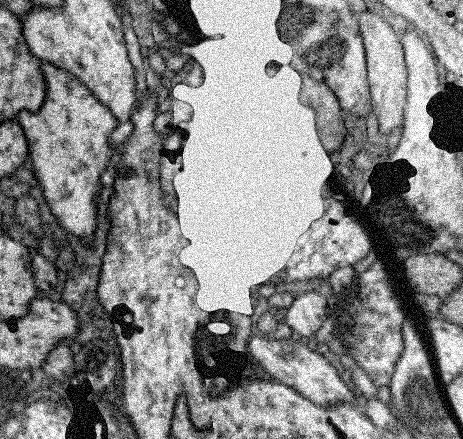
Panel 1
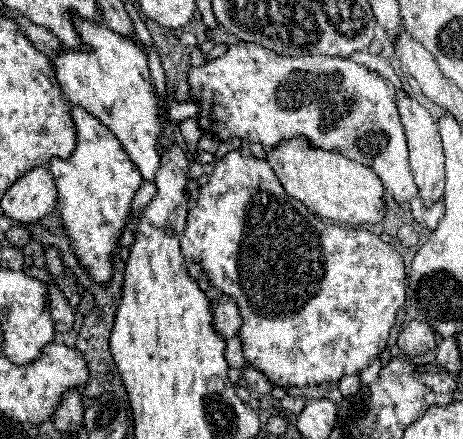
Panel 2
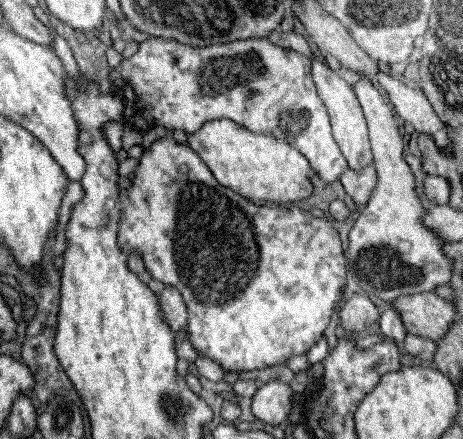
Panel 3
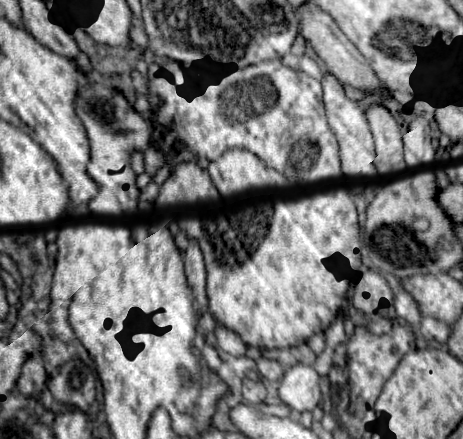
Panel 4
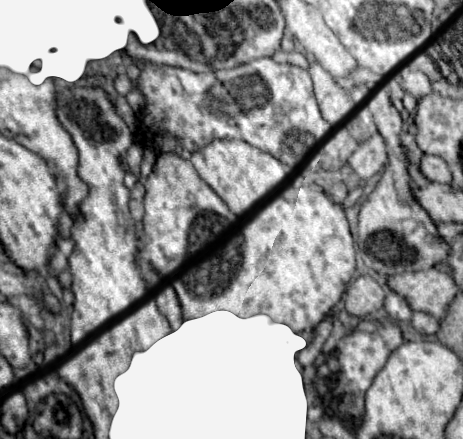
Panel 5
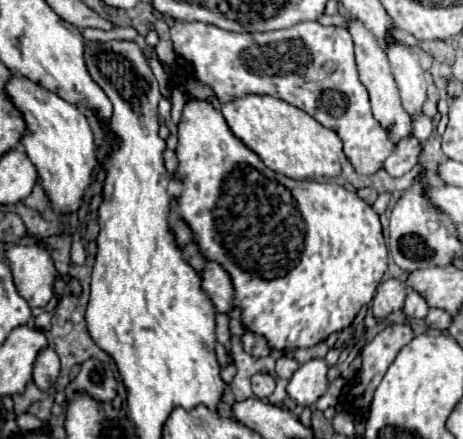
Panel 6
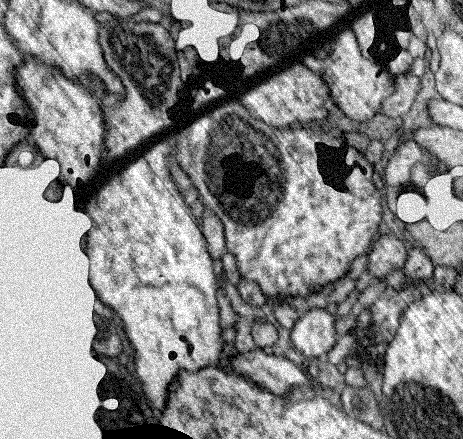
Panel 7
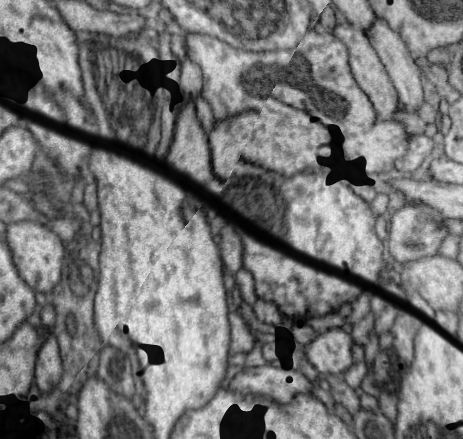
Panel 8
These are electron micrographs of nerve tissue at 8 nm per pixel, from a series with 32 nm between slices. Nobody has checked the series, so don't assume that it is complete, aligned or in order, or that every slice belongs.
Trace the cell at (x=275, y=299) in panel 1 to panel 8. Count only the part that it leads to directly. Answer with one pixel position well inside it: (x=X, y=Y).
(x=304, y=334)

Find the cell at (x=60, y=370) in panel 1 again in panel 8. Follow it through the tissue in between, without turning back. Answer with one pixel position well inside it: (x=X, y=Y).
(x=48, y=372)

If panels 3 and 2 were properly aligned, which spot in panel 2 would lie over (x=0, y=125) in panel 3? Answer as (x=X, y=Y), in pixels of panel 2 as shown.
(x=78, y=114)

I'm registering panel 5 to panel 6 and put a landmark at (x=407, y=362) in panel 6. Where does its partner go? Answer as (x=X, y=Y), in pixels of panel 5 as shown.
(x=396, y=368)

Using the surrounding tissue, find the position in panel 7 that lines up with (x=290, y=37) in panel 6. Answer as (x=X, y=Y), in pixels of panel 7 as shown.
(x=298, y=14)

